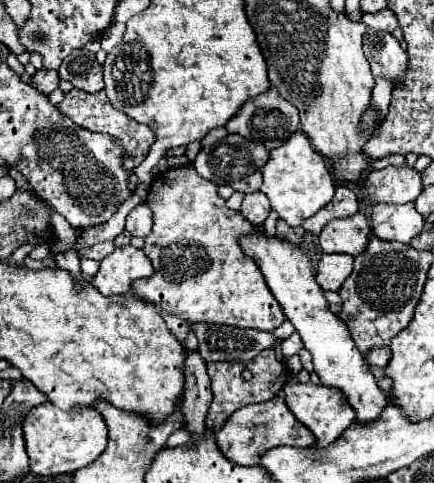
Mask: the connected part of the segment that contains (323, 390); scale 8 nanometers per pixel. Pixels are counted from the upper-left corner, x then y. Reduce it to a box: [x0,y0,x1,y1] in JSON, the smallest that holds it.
[284,382,356,448]

